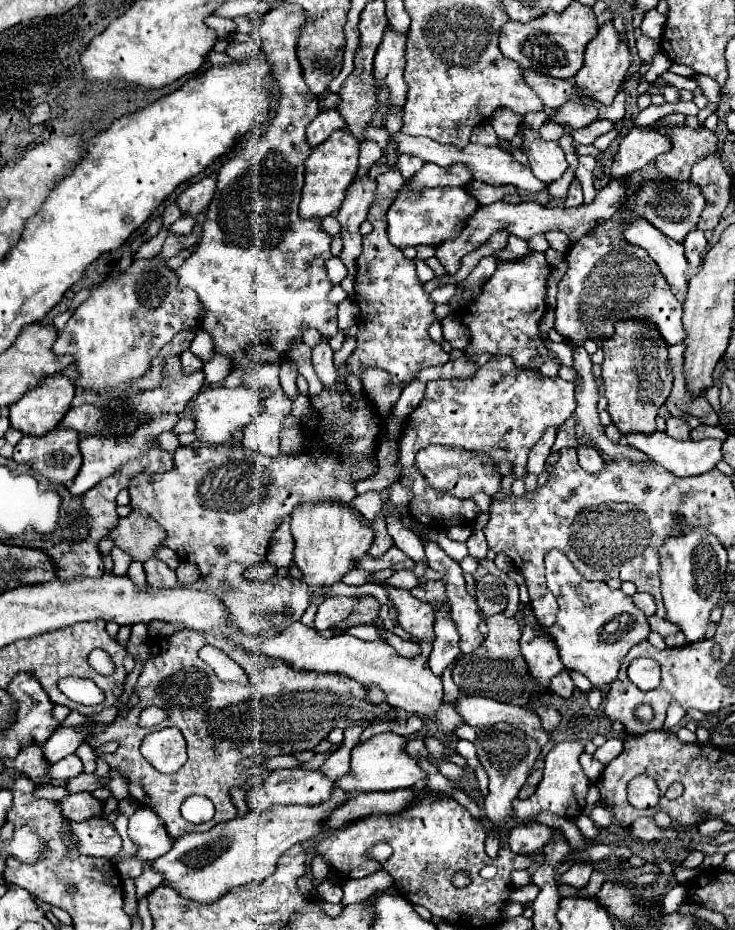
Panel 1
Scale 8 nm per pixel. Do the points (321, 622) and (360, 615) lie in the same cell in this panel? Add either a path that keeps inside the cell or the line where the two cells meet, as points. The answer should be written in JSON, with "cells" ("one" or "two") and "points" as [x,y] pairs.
{"cells":"two","points":[[329,632],[332,627],[337,627],[339,624],[342,624],[344,619],[347,619],[347,616],[350,615],[357,603],[357,598]]}

